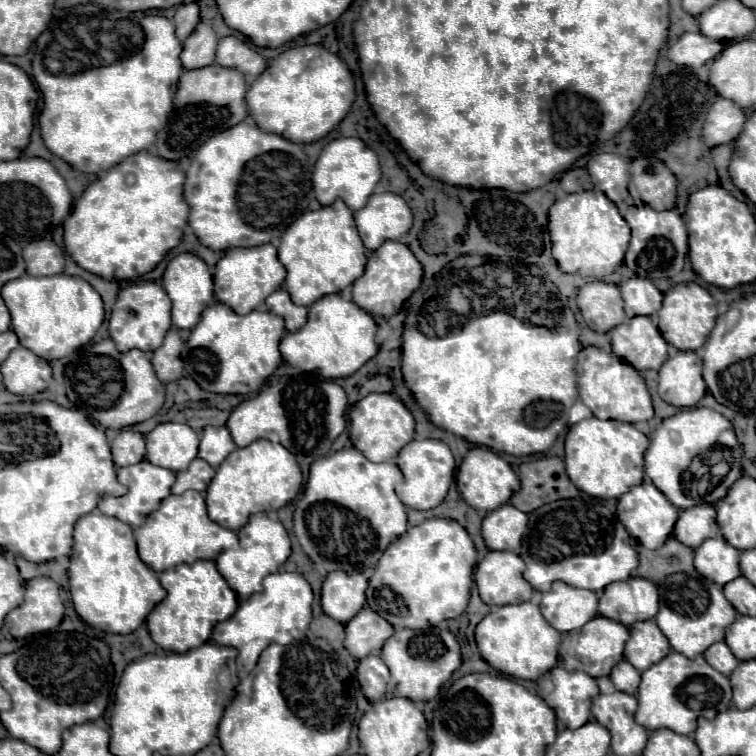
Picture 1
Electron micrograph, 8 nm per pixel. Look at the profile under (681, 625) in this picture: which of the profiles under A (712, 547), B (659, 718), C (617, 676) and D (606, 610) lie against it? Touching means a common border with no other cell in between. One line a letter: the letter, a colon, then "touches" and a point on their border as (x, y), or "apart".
A: touches (709, 579)
B: touches (686, 655)
C: apart
D: touches (658, 601)

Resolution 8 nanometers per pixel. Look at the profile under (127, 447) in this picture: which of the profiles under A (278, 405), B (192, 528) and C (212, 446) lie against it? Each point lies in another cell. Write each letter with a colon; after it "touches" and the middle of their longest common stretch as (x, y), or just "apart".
A: apart
B: apart
C: apart

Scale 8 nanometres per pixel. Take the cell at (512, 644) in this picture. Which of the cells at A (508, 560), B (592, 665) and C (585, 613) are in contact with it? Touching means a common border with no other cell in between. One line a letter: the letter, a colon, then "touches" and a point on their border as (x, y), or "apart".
A: touches (512, 603)
B: touches (558, 649)
C: touches (546, 619)

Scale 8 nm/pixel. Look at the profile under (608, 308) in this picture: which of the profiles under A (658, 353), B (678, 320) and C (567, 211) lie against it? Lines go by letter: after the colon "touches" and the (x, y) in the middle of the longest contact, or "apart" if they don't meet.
A: touches (618, 325)
B: apart
C: touches (594, 278)

